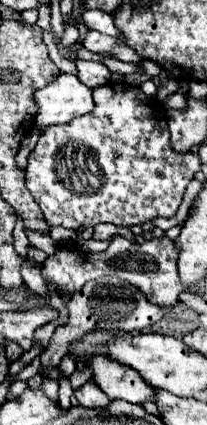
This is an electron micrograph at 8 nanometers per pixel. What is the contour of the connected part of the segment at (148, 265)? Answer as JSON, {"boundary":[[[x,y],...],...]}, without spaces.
{"boundary":[[[114,236],[110,246],[104,252],[86,252],[74,244],[58,244],[56,254],[48,256],[42,264],[42,276],[48,282],[54,282],[60,292],[74,294],[80,290],[86,282],[102,278],[102,276],[118,276],[124,282],[130,282],[132,286],[140,288],[140,292],[146,296],[148,302],[168,308],[178,302],[178,296],[182,294],[182,282],[178,278],[176,270],[178,252],[174,250],[174,242],[166,236],[162,238],[150,238],[144,244],[132,244],[124,236]]]}

